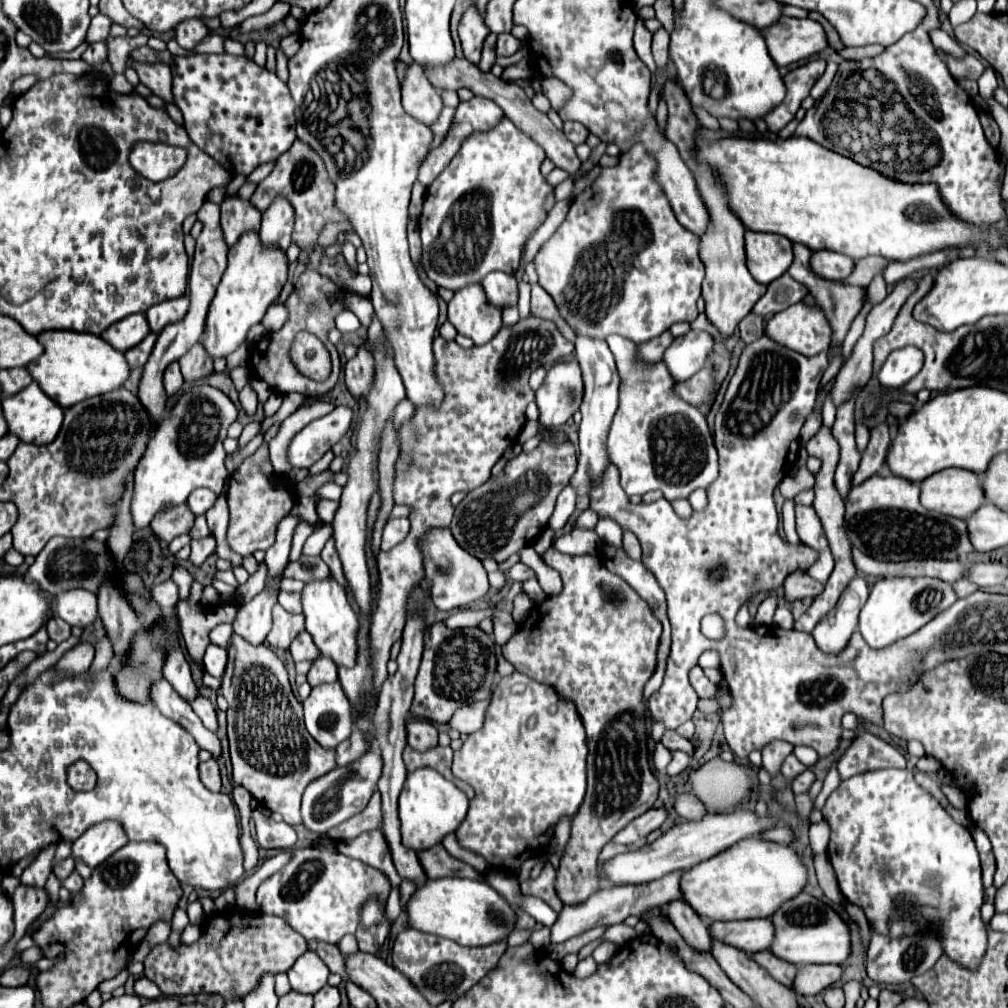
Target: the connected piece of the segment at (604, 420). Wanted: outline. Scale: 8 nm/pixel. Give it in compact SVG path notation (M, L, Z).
M576 338L576 358L582 368L584 378L584 398L582 398L582 422L580 422L580 454L578 454L578 468L570 480L570 486L574 488L576 496L590 496L594 488L600 486L602 474L610 466L610 458L606 452L606 436L614 418L614 412L618 410L618 372L614 364L614 356L604 340L594 338Z

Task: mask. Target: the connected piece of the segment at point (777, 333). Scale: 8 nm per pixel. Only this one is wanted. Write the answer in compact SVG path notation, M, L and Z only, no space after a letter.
M804 302L774 314L766 324L766 336L770 336L770 340L804 356L826 352L830 346L830 334L830 324L822 310L818 306L808 308Z

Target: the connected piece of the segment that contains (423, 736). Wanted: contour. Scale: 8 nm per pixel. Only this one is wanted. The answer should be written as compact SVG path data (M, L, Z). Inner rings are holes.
M408 720L408 746L414 750L426 752L426 748L434 748L438 744L438 730L428 720Z

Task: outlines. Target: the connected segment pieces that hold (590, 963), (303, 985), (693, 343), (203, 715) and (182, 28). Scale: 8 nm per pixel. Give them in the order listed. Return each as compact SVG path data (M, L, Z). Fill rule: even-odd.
M588 956L588 958L584 958L584 960L580 960L580 962L578 962L578 966L576 966L574 974L576 974L578 978L586 978L586 976L594 974L596 966L598 966L598 964L594 962L594 958L592 958L592 956Z
M316 952L302 954L296 964L288 970L288 978L292 984L292 990L300 994L316 994L328 980L330 970L328 966L318 958Z
M690 330L676 338L664 354L664 362L676 382L684 382L706 366L710 352L714 350L714 338L702 330Z
M198 696L198 698L192 702L192 710L198 714L198 718L202 720L202 724L204 724L208 730L212 730L212 732L218 730L216 710L214 710L214 706L212 706L212 702L210 702L208 698Z
M192 18L192 20L184 20L176 26L176 42L188 50L192 50L194 44L200 44L208 34L210 34L210 30L202 20Z

